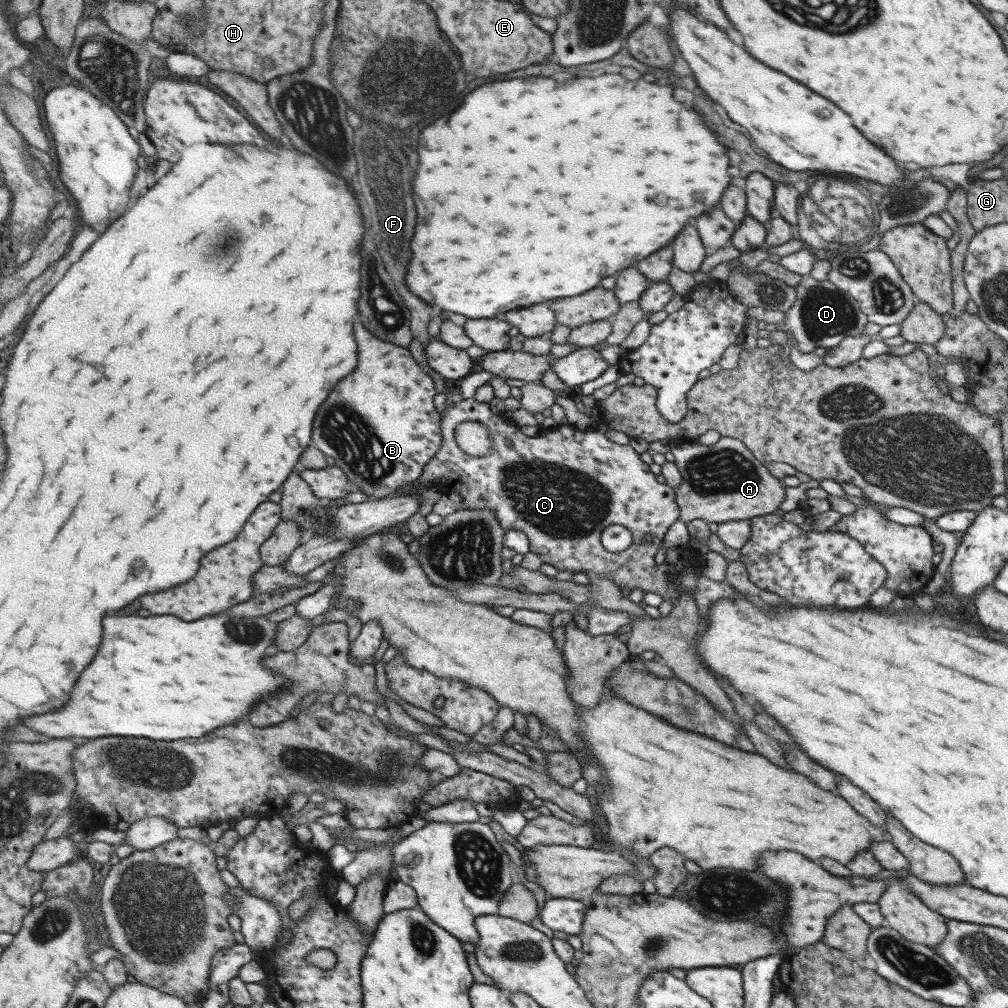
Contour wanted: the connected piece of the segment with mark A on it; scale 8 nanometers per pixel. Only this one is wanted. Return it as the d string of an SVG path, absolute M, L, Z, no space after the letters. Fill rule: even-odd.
M720 437L720 439L711 444L709 446L699 445L697 440L689 440L689 441L681 441L674 442L673 444L669 444L670 452L674 456L674 462L676 467L678 468L679 474L681 475L681 483L677 489L673 489L673 494L675 494L675 498L673 502L675 502L675 506L677 510L679 510L679 515L677 515L677 520L687 524L687 522L691 522L691 520L700 519L705 523L723 523L729 521L739 521L739 520L747 520L749 521L751 518L755 516L764 516L765 514L772 514L776 510L779 509L779 504L783 502L785 498L785 486L779 480L775 480L775 477L762 465L746 448L742 442L735 440L731 437Z

